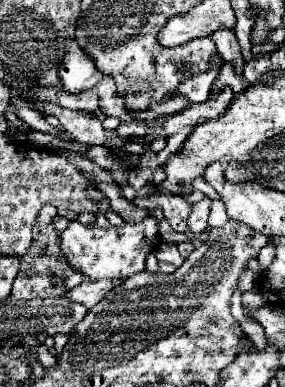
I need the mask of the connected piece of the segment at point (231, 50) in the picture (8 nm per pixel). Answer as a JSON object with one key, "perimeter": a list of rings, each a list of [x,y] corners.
{"perimeter":[[[218,28],[214,34],[212,34],[212,40],[216,44],[216,50],[218,54],[226,60],[226,62],[232,62],[234,64],[234,70],[238,74],[242,74],[242,54],[240,54],[240,44],[234,36],[234,30],[232,28]]]}

